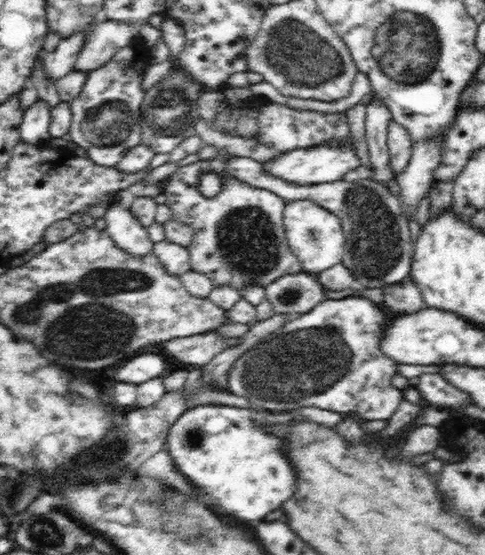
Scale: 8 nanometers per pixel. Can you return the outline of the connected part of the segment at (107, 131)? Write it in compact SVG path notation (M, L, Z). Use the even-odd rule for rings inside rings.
M138 39L118 50L106 65L87 72L83 90L70 103L72 119L69 133L71 141L86 150L88 158L96 165L114 168L126 152L141 143L142 130L139 127L139 121L142 119L142 101L146 95L146 90L142 88L142 78L147 67L151 65L150 48L148 45L142 45Z

